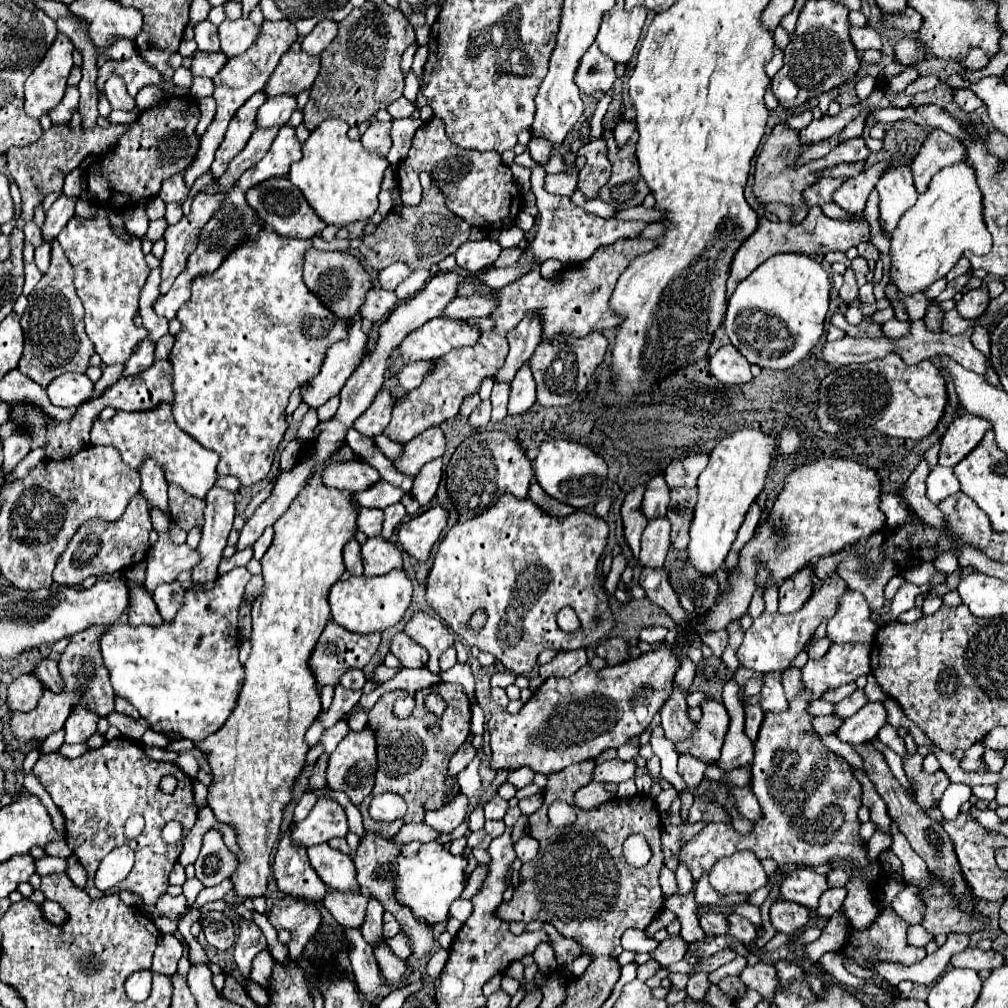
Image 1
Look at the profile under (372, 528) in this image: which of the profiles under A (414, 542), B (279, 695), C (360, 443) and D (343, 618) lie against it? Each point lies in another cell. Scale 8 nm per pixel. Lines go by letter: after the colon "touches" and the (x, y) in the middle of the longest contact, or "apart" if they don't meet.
A: apart
B: touches (355, 519)
C: apart
D: apart

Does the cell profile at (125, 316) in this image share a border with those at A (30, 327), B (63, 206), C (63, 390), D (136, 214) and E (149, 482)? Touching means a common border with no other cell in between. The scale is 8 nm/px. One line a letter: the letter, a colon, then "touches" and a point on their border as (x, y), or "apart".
A: touches (76, 294)
B: touches (64, 226)
C: apart
D: touches (135, 235)
E: apart

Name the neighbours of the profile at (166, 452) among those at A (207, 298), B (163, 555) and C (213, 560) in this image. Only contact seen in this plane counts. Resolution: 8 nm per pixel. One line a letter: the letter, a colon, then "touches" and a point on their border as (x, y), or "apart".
A: touches (196, 440)
B: apart
C: touches (208, 490)

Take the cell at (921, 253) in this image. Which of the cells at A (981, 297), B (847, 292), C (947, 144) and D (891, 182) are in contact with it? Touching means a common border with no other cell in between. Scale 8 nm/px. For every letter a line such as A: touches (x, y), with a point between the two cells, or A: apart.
A: apart
B: apart
C: touches (939, 171)
D: touches (902, 215)

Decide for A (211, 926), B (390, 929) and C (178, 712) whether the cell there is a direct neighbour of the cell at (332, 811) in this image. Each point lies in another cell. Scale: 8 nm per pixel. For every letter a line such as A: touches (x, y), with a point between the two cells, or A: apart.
A: apart
B: apart
C: apart

